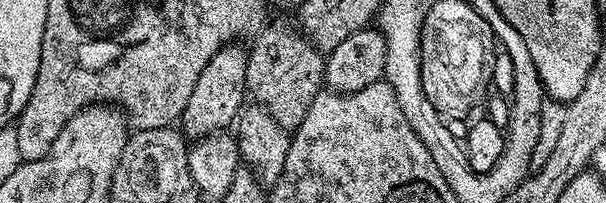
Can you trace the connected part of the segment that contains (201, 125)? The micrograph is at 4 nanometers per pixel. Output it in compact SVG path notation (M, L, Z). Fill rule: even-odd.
M232 42L217 50L213 58L209 58L209 66L201 70L201 78L197 78L197 86L193 86L193 94L189 94L189 102L181 117L181 131L184 136L188 138L211 136L214 132L230 129L236 123L244 107L247 92L245 82L247 54L246 47Z

